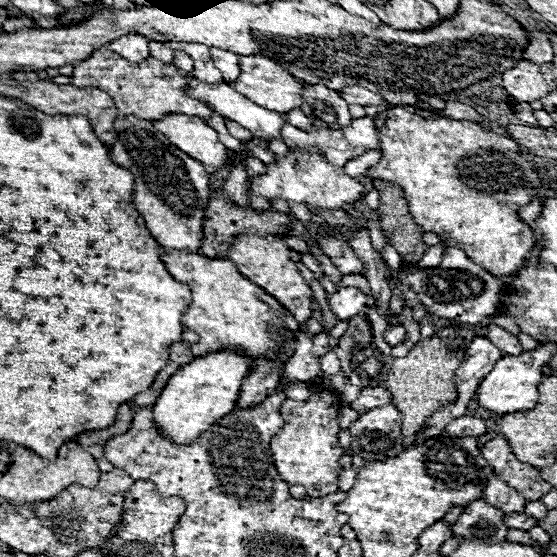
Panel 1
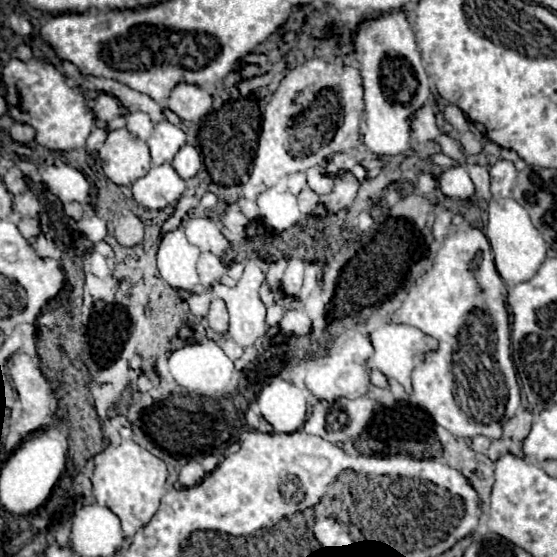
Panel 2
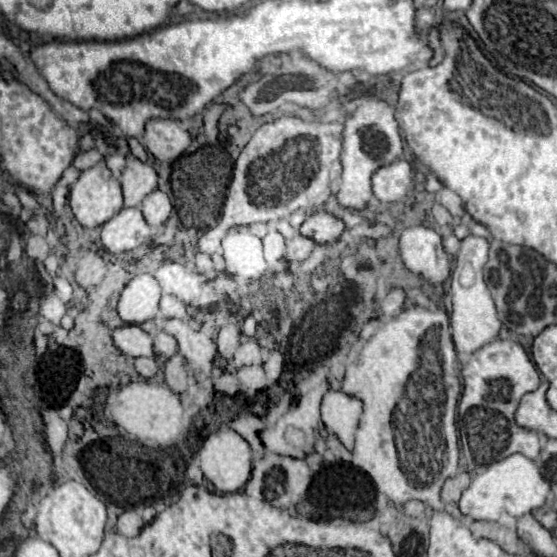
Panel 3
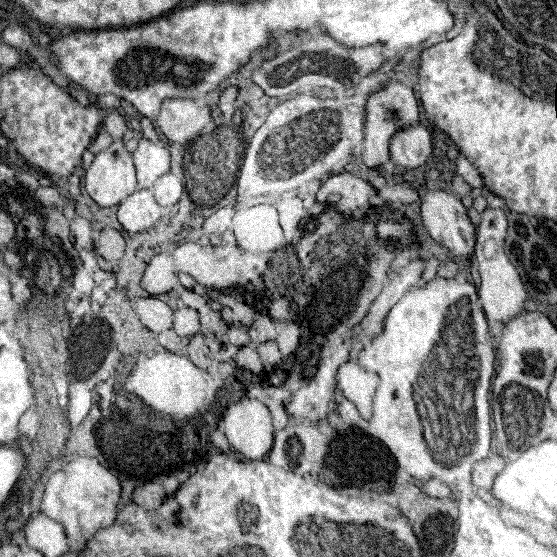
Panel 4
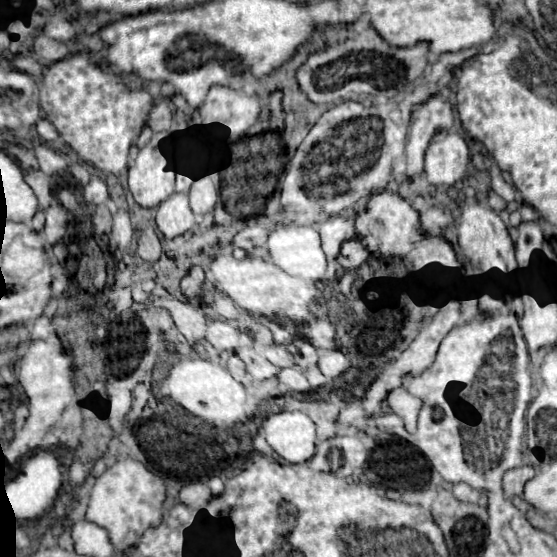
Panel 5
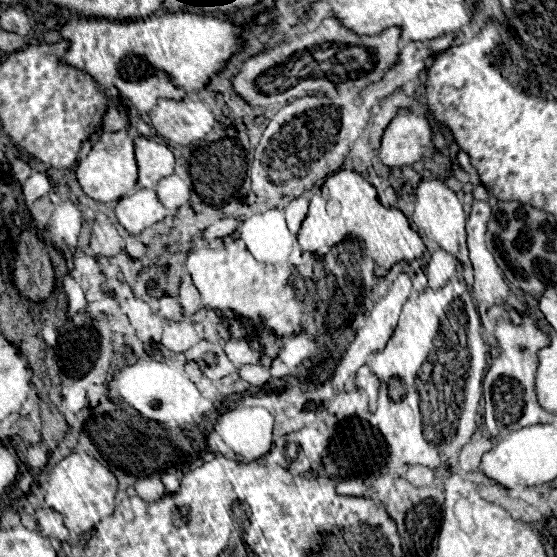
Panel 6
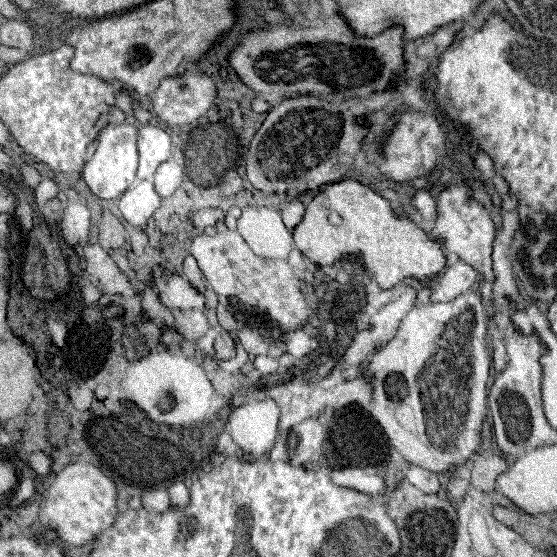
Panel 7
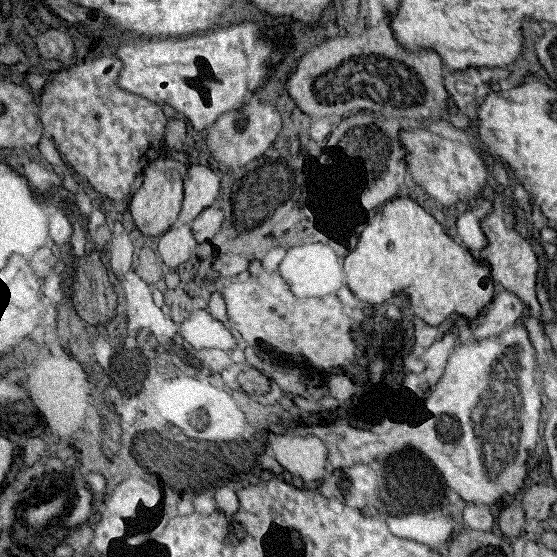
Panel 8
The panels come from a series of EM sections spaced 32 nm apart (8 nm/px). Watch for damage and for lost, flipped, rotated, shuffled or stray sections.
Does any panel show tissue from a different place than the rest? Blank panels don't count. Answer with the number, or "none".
1

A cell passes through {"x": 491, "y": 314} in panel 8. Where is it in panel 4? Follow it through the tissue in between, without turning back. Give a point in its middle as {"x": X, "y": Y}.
{"x": 450, "y": 269}

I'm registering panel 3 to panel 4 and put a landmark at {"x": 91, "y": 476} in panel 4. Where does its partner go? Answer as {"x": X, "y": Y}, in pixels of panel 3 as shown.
{"x": 78, "y": 501}

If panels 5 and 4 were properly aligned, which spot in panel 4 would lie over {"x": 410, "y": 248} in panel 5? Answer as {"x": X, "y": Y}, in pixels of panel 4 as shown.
{"x": 370, "y": 217}

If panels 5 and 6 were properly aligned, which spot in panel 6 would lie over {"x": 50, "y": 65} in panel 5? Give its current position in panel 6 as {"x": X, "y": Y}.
{"x": 5, "y": 56}

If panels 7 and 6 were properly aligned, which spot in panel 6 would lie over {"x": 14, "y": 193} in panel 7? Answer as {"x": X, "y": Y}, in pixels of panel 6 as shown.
{"x": 4, "y": 190}

